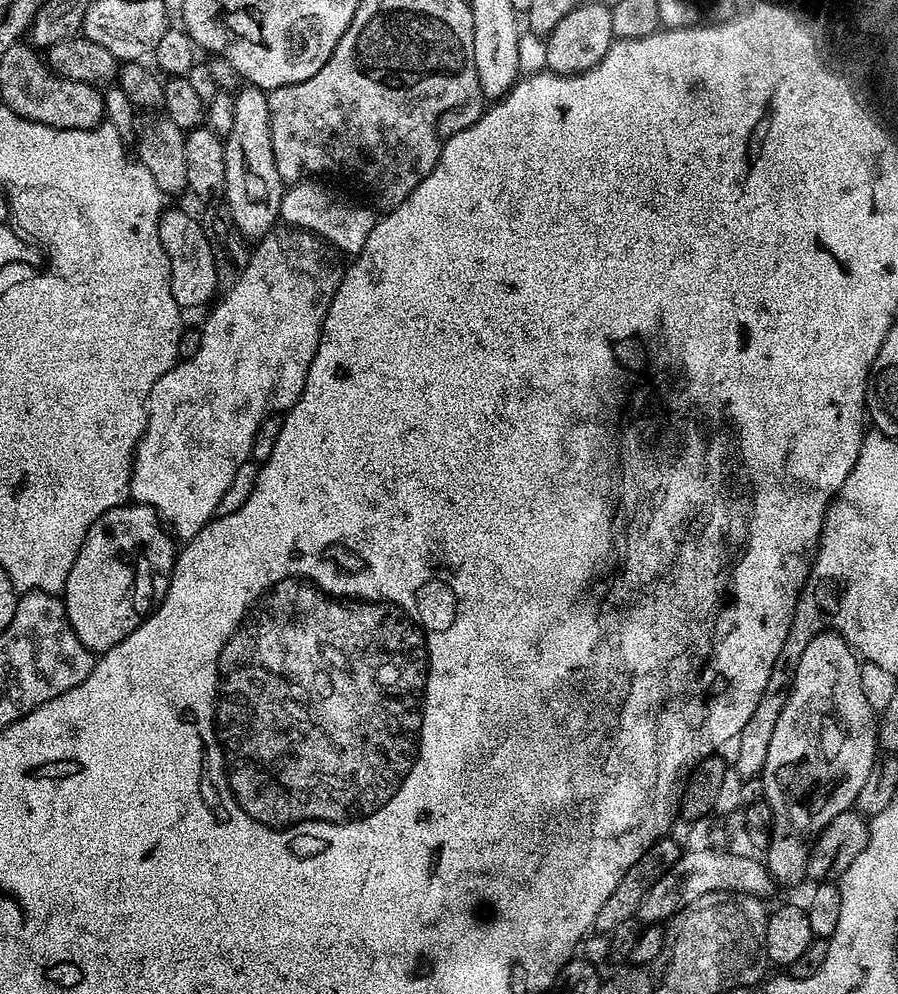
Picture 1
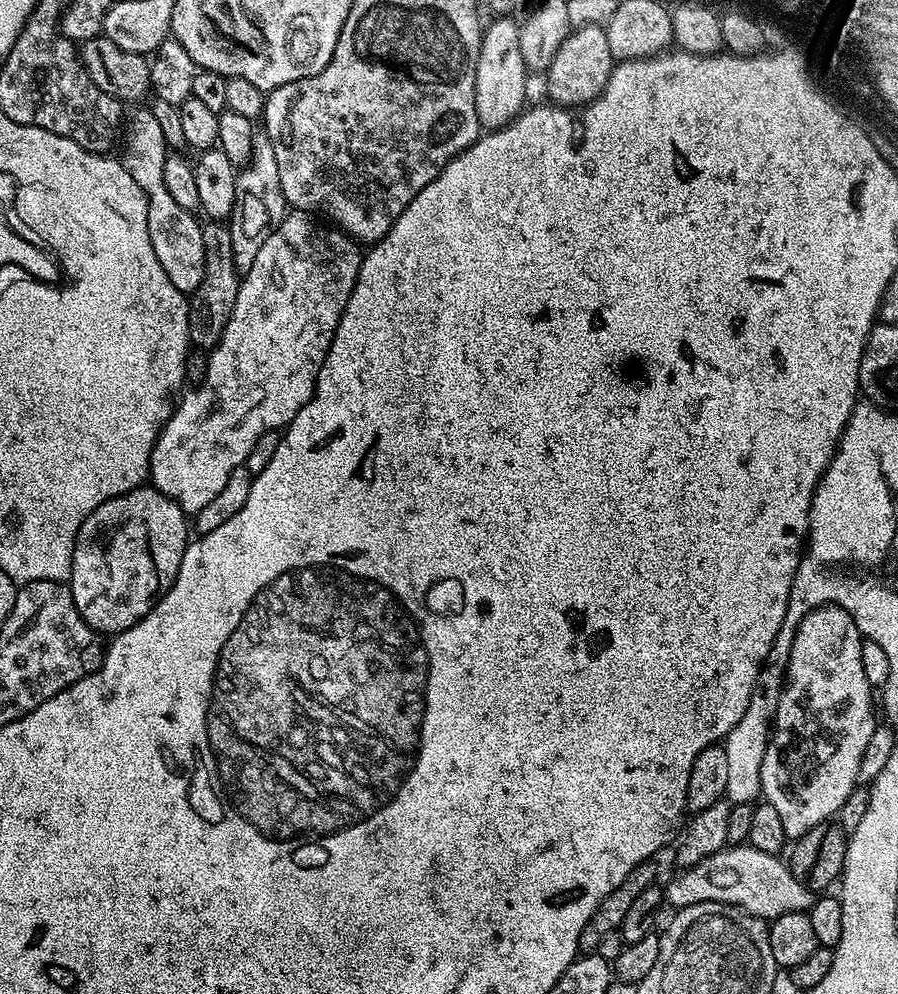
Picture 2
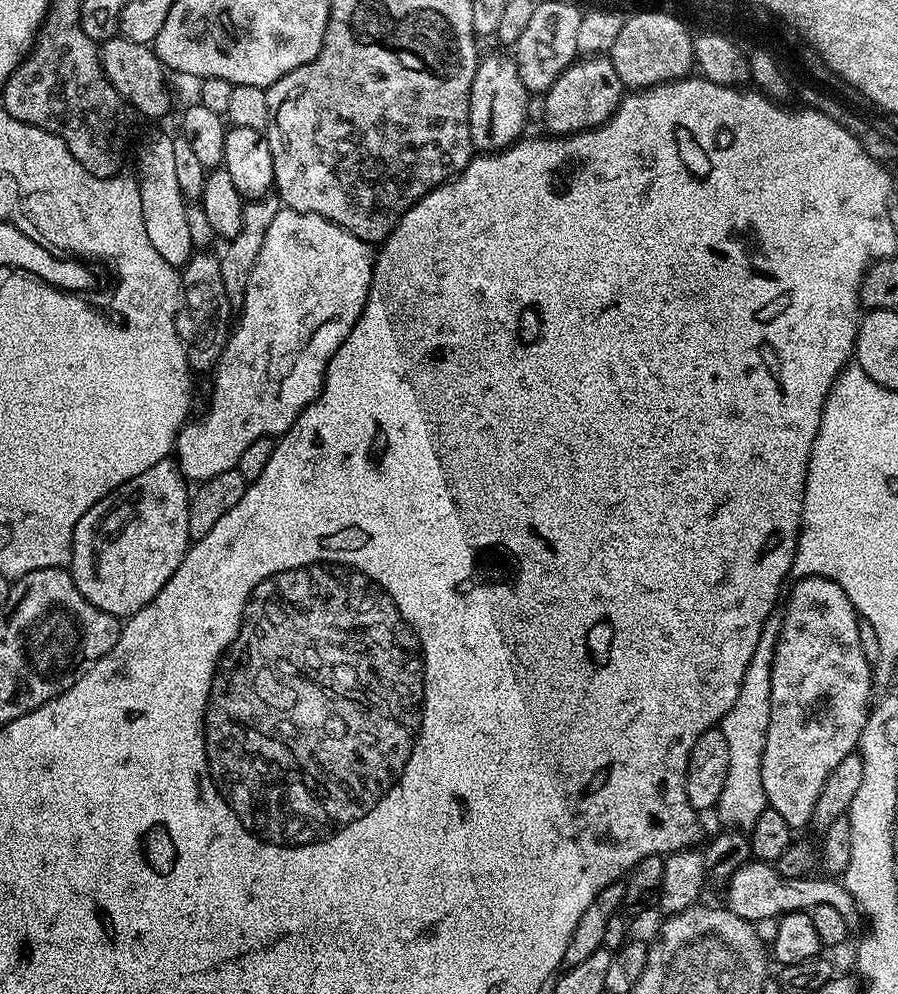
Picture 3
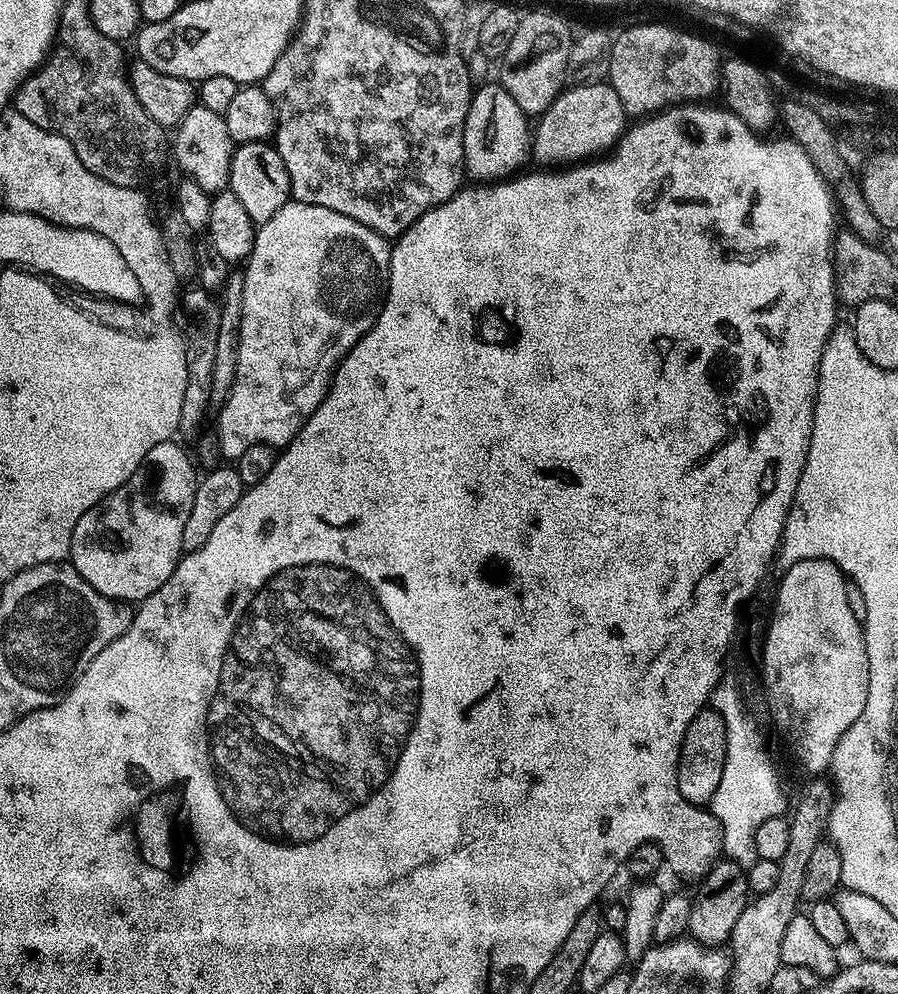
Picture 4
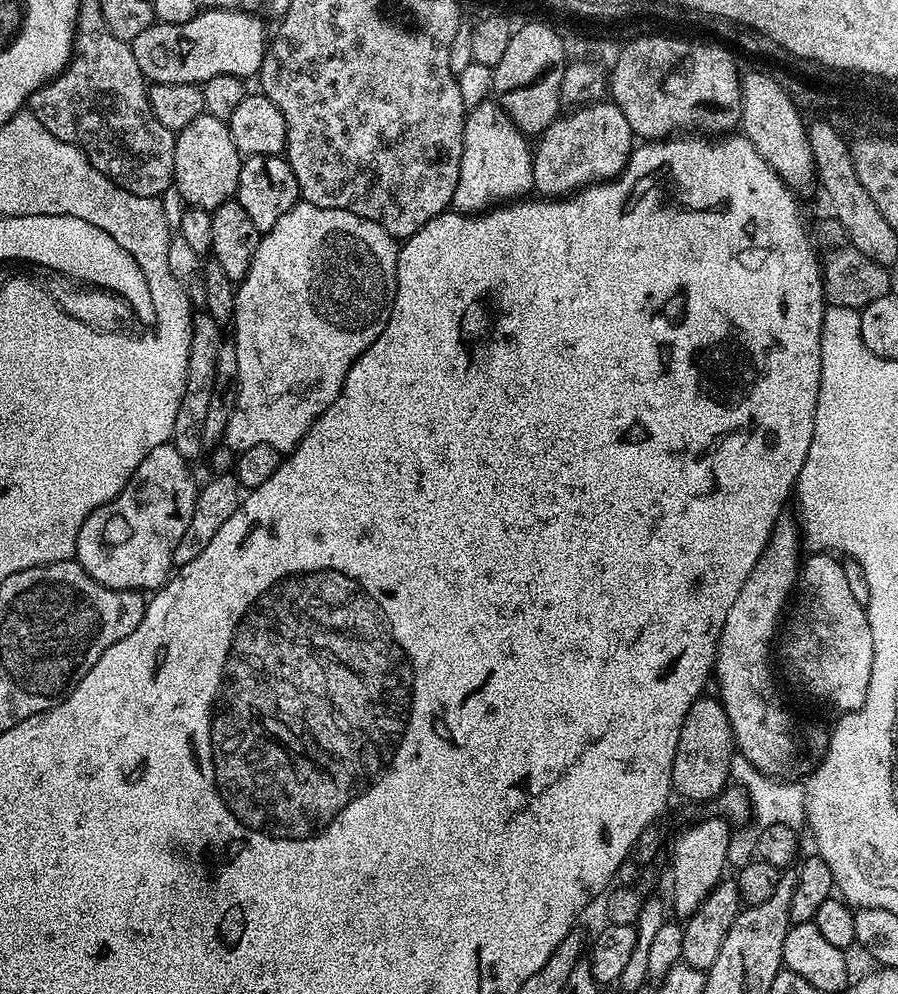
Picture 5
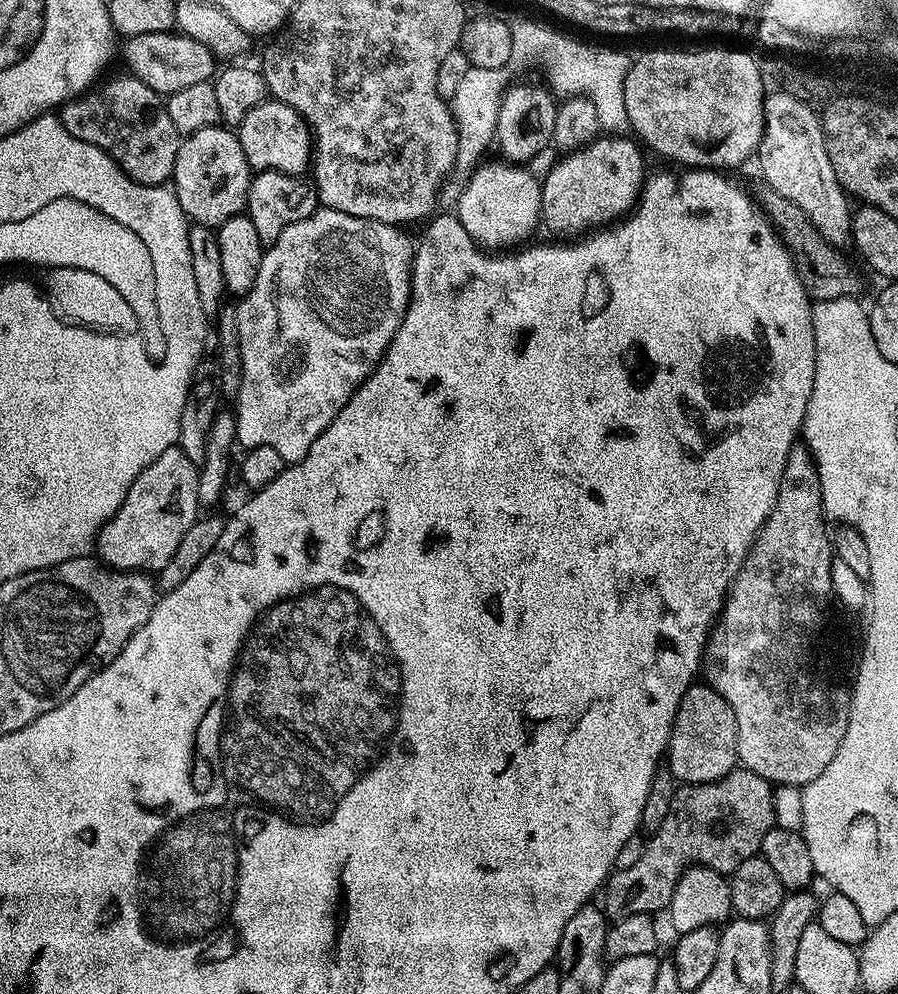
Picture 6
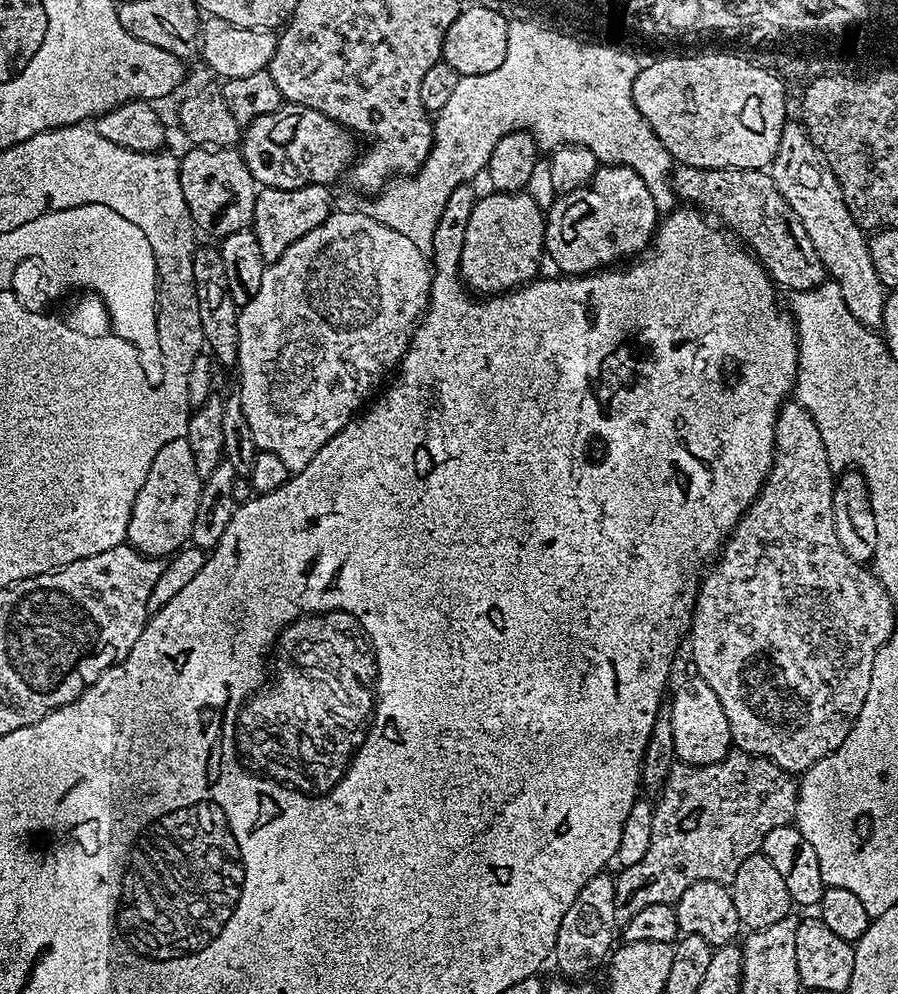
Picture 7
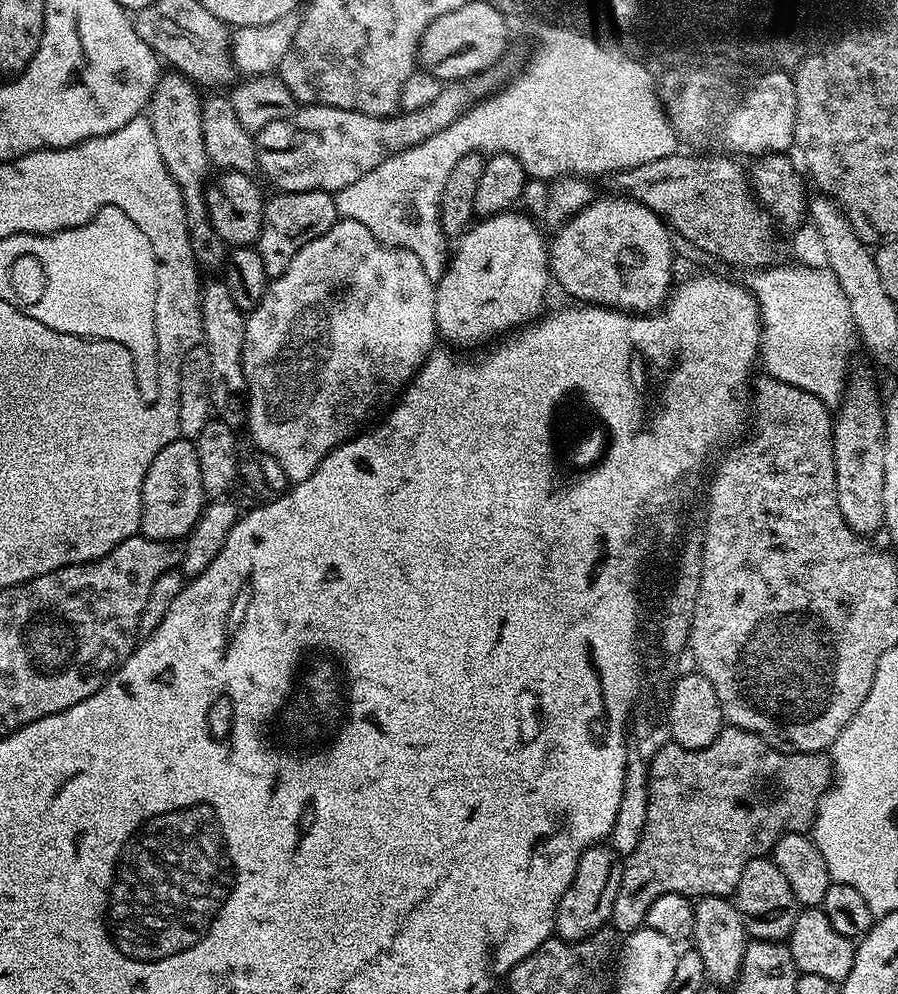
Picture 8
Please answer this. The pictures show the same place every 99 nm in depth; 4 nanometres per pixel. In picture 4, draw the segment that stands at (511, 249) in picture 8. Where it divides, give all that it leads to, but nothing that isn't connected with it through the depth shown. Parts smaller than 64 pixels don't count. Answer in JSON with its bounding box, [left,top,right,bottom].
[464,82,530,182]

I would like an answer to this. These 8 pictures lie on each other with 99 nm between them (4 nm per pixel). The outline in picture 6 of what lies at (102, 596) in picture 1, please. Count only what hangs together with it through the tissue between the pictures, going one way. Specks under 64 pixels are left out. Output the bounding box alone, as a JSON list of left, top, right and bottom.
[94,447,199,574]

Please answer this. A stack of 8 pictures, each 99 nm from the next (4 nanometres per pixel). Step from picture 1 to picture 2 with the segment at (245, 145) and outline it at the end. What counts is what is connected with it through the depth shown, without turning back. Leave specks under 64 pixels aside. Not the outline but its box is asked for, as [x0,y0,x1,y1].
[228,135,287,274]

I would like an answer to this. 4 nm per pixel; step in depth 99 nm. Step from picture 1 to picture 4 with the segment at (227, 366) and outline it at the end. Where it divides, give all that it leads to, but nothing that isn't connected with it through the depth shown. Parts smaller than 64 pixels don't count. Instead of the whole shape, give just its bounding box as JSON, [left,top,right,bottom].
[218,199,392,462]

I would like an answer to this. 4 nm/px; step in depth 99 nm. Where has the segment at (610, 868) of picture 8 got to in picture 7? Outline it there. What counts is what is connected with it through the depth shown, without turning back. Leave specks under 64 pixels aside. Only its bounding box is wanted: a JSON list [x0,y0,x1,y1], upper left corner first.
[554,871,618,978]

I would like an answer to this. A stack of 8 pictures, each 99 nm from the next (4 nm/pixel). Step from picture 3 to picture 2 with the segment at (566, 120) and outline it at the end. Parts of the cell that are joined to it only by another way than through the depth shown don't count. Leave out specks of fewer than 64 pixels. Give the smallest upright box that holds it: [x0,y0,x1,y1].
[546,24,614,108]

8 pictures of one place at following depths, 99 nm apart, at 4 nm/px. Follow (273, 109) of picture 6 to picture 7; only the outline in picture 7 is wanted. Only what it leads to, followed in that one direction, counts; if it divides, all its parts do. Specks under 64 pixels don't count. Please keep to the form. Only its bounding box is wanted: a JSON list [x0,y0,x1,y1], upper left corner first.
[240,102,358,189]

